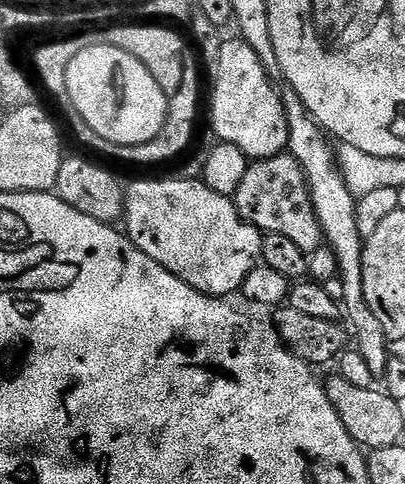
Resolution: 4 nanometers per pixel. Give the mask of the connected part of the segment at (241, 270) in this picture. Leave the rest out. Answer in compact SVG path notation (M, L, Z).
M200 179L137 180L130 188L128 185L124 189L123 195L123 231L134 246L151 258L151 262L159 262L163 270L175 274L175 278L208 296L229 298L232 292L240 293L247 274L251 274L253 267L261 260L263 233L242 218L230 197L215 194L215 190L208 188Z

